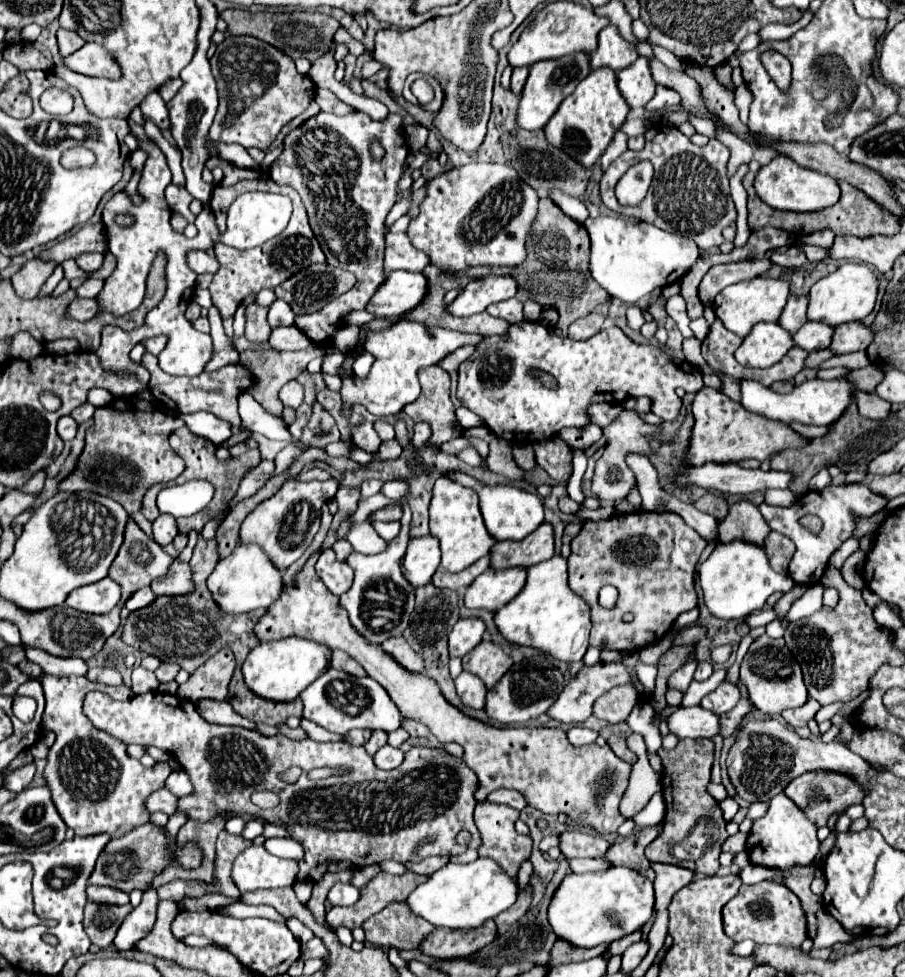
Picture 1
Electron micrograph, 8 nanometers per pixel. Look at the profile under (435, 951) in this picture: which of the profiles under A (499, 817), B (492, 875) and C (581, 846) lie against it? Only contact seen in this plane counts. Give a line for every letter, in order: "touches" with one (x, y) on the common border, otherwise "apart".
A: apart
B: touches (464, 928)
C: apart

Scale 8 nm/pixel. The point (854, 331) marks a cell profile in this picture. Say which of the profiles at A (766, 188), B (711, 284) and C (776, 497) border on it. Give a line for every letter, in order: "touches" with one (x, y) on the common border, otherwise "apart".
A: apart
B: apart
C: apart

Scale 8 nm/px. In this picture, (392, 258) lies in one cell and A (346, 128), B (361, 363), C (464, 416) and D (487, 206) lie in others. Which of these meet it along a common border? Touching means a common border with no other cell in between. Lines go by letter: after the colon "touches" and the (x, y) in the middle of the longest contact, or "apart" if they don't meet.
A: touches (384, 253)
B: apart
C: apart
D: touches (418, 247)

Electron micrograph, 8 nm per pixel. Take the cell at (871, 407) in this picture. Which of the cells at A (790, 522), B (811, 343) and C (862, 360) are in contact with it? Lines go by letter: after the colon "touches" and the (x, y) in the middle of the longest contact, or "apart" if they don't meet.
A: apart
B: apart
C: apart

